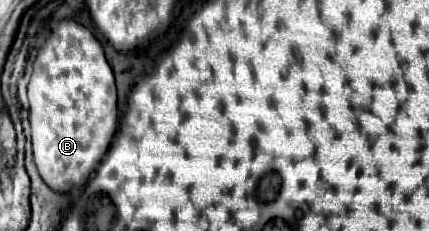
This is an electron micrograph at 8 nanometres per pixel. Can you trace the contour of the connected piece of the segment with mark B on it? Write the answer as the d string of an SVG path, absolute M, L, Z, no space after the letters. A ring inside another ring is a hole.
M63 19L41 47L29 81L33 159L43 181L59 193L85 185L105 155L119 120L113 71L95 35L73 19Z

